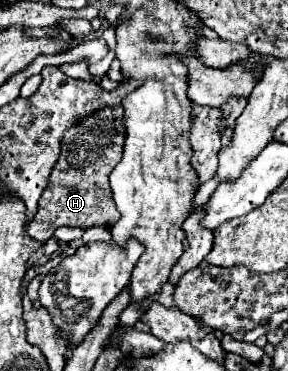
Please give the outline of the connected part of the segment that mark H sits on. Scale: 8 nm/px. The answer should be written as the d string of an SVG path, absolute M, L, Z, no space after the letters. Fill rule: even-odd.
M107 107L99 113L93 113L85 117L79 125L67 129L63 141L61 141L61 157L53 167L53 173L49 177L49 185L43 191L39 199L39 209L33 221L29 223L27 231L37 241L47 241L53 237L53 231L67 225L67 227L105 227L111 229L115 221L119 219L119 211L113 203L111 189L109 189L109 173L119 163L121 151L123 151L123 131L119 127L119 119L123 115L123 107ZM113 129L115 133L107 137L107 145L99 145L101 149L89 149L85 151L85 135L103 133ZM91 159L91 161L89 161Z

